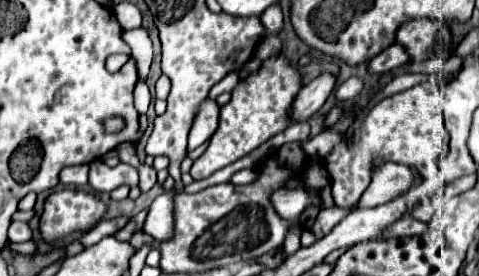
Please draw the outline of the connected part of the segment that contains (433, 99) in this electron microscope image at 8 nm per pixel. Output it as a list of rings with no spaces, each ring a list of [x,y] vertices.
[[[421,82],[405,92],[393,94],[379,100],[365,118],[365,124],[359,132],[359,142],[347,146],[345,136],[339,146],[333,148],[325,160],[325,168],[331,176],[331,192],[335,192],[335,202],[341,208],[353,208],[361,194],[371,182],[371,162],[375,156],[395,162],[395,144],[407,144],[407,166],[419,166],[427,160],[431,150],[431,140],[445,140],[447,130],[443,124],[443,94],[439,86]]]

